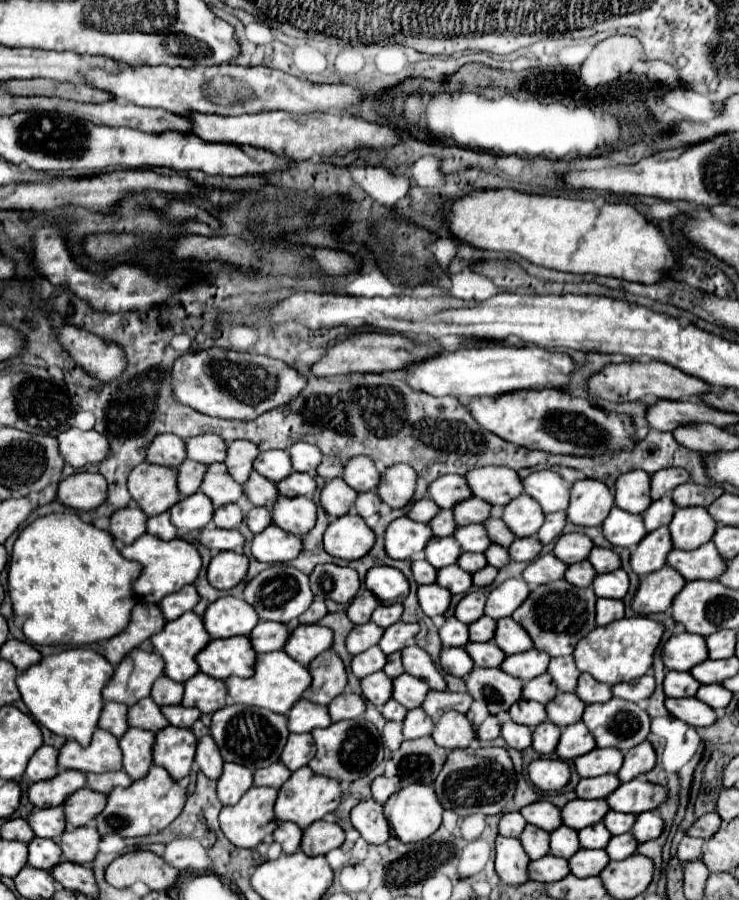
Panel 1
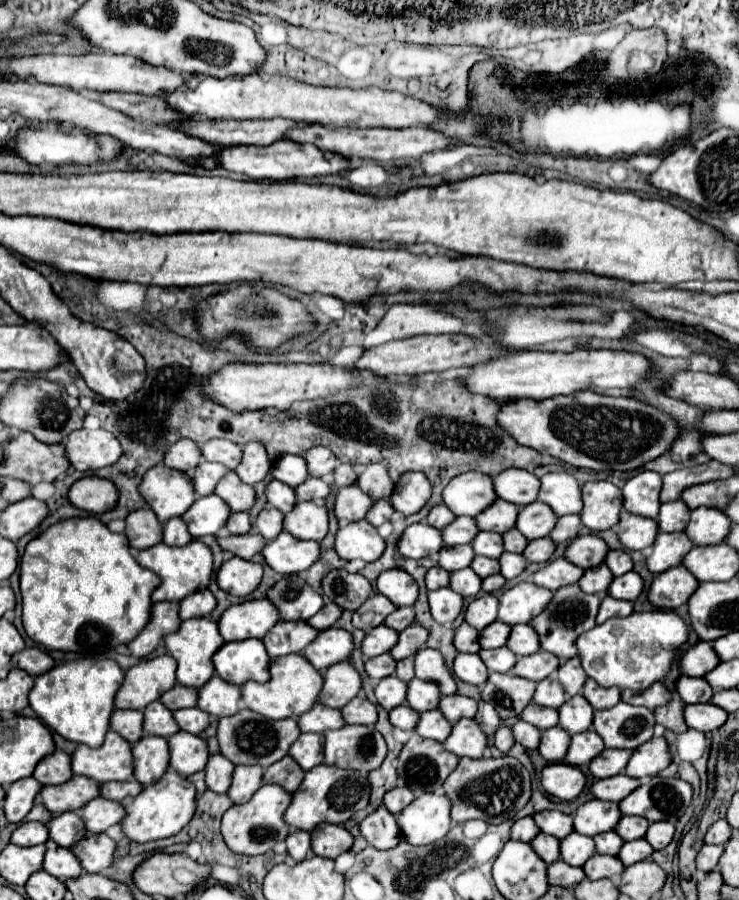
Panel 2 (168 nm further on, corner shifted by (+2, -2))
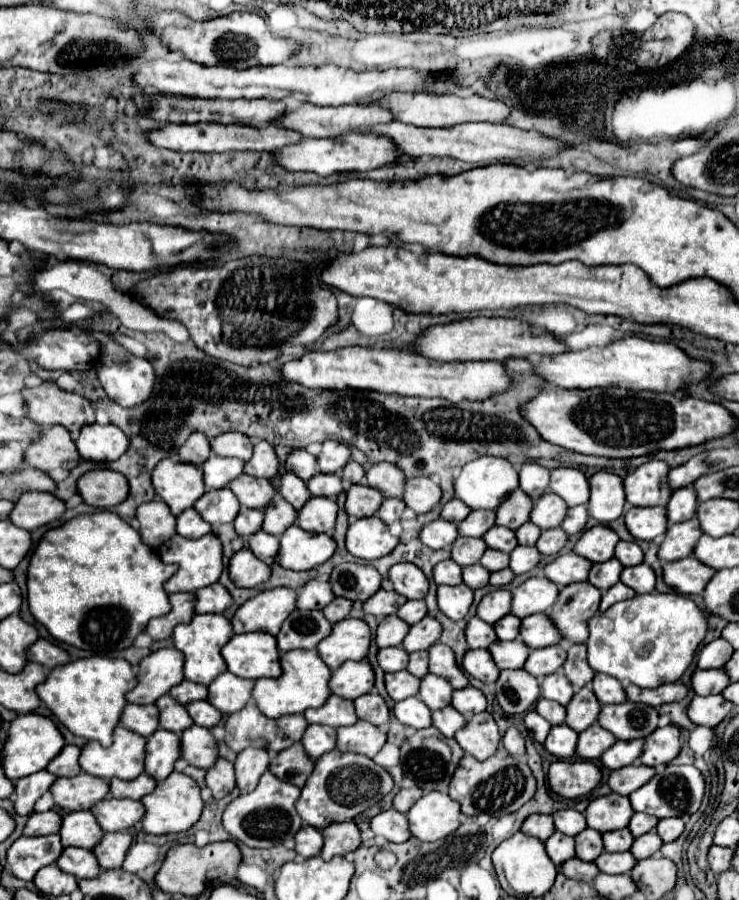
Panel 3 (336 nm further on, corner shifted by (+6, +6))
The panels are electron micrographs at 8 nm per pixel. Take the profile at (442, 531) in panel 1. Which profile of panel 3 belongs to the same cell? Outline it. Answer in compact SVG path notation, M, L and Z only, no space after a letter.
M471 510L465 522L459 522L461 536L483 536L495 524L495 510Z

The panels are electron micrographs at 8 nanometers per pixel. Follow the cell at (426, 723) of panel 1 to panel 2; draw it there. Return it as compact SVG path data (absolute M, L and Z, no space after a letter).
M429 710L421 714L419 726L415 726L415 732L421 734L423 738L445 742L447 736L451 734L451 722L439 710Z

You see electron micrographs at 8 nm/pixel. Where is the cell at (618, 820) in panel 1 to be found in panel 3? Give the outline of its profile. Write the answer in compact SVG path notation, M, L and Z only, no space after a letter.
M633 814L633 818L629 820L627 828L637 838L637 836L641 836L645 832L651 832L655 828L655 824L657 824L657 818L653 818L649 814Z

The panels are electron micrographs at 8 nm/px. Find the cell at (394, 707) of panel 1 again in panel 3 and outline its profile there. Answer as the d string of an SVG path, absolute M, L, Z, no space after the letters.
M415 696L397 702L393 708L393 714L401 724L417 728L417 730L431 726L431 710Z

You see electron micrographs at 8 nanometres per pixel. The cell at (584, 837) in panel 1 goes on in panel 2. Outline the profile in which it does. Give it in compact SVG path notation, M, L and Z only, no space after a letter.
M605 832L605 834L599 834L595 840L595 846L597 846L597 852L599 854L611 854L611 856L617 856L621 846L625 844L625 840L617 834L617 832Z

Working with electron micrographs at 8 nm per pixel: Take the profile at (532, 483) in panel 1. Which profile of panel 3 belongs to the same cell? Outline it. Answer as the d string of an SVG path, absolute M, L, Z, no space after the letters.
M555 468L551 470L549 492L561 496L567 506L585 504L589 500L589 482L587 476L577 468Z

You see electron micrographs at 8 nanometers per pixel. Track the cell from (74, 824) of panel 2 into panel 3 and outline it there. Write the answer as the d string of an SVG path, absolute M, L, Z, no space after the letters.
M79 810L79 812L69 812L61 818L61 842L63 846L79 846L93 850L93 846L101 840L103 830L95 822L95 816L89 810Z

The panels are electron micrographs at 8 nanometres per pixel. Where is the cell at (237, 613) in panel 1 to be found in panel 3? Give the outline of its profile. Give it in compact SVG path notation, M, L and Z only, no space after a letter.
M273 588L255 594L233 614L233 632L269 632L275 636L283 620L295 610L295 598L297 592L291 588Z

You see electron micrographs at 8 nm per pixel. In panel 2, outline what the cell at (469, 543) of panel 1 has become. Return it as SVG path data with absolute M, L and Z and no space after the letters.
M481 532L477 534L477 538L473 540L473 550L479 556L487 556L487 558L501 558L501 554L505 552L503 548L503 538L497 532Z

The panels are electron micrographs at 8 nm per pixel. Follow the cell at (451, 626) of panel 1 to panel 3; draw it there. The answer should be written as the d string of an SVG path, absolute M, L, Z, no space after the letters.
M477 616L467 622L465 638L467 638L469 648L489 648L497 640L497 636L493 632L493 626L479 620Z

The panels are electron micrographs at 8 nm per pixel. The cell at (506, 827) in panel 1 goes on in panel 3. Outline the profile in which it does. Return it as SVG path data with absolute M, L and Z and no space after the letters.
M531 814L521 824L521 832L529 834L529 836L535 836L543 842L553 834L553 830L555 830L553 818L547 816L547 814Z

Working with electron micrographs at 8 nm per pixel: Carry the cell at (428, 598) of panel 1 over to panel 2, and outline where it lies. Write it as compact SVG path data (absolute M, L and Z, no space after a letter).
M451 588L429 592L431 614L439 624L451 624L463 610L463 596Z

